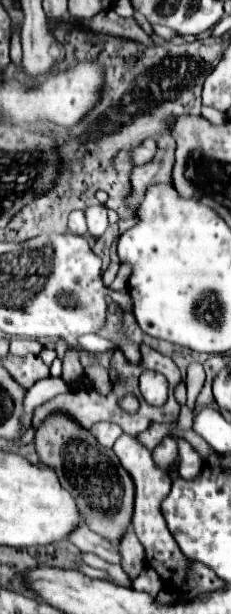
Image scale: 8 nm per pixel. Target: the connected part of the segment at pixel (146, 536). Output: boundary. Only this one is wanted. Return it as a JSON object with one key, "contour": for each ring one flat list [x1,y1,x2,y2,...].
{"contour":[[132,435,118,437,118,441,114,443,114,453,118,455,122,467,130,473,130,477,134,481,134,487,136,487,136,503,134,503,132,525,134,525,134,531,136,531,140,543,146,549,146,561,148,561,148,565,152,569,156,569,160,575,164,575,164,579,166,579,166,571,176,571,180,577,186,575,186,571,188,571,188,559,178,549,174,537,170,535,170,531,166,527,166,521,162,517,162,511,160,511,160,503,168,495,170,485,172,485,168,473,154,461,152,451,146,449]]}

